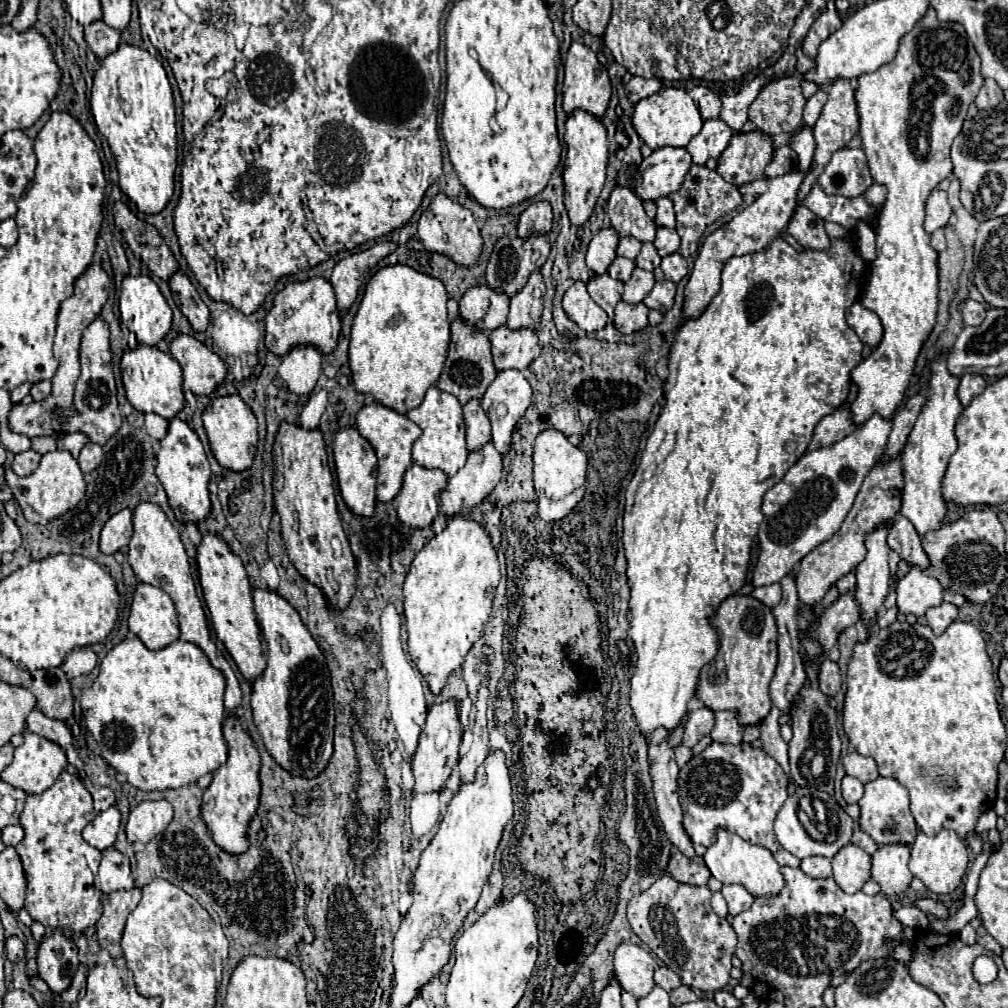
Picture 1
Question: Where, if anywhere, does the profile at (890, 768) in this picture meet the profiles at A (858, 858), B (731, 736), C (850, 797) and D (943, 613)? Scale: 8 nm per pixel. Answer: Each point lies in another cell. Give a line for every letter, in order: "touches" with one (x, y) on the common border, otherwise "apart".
A: apart
B: apart
C: apart
D: touches (934, 632)

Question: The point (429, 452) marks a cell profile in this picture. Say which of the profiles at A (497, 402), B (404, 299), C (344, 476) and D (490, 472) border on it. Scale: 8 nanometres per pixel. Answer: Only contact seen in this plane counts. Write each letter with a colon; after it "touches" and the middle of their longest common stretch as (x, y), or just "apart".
A: apart
B: touches (422, 399)
C: apart
D: touches (461, 467)

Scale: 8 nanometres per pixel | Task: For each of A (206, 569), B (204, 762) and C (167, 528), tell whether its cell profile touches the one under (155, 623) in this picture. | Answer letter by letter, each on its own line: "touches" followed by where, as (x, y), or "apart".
A: apart
B: touches (152, 649)
C: touches (170, 599)

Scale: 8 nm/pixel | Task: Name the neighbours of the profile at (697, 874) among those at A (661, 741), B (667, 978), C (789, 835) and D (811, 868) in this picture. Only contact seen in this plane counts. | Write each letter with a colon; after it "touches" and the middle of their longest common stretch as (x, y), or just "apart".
A: touches (688, 857)
B: apart
C: apart
D: apart

